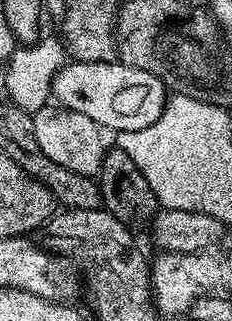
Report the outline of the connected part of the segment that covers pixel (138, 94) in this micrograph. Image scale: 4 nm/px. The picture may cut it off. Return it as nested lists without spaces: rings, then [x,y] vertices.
[[[70,61],[55,73],[52,95],[63,108],[84,113],[107,132],[139,131],[155,123],[168,102],[163,76],[121,61],[101,65]]]

